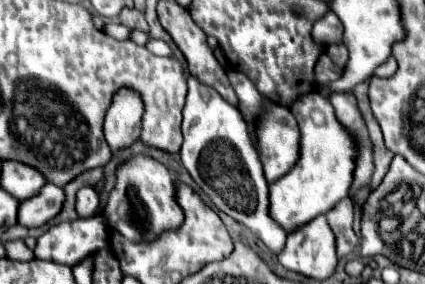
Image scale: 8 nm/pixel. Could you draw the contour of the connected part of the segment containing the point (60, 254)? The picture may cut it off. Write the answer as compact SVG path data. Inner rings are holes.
M101 216L62 222L36 240L34 256L74 266L109 243L108 226Z

